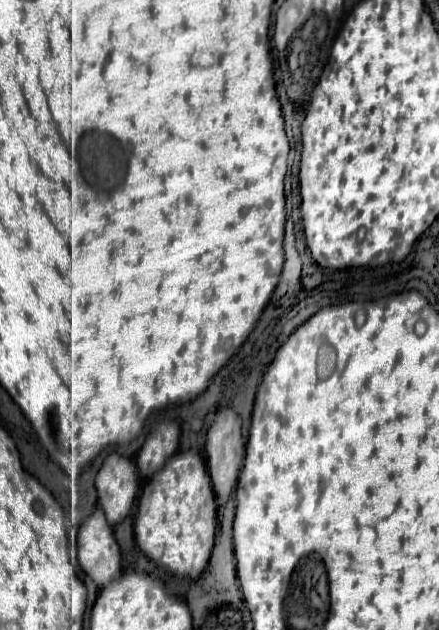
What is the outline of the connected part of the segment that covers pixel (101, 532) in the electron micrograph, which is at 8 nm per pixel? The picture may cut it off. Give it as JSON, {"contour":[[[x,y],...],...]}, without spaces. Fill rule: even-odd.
{"contour":[[[98,506],[78,532],[78,562],[100,588],[108,586],[120,574],[120,548]]]}

